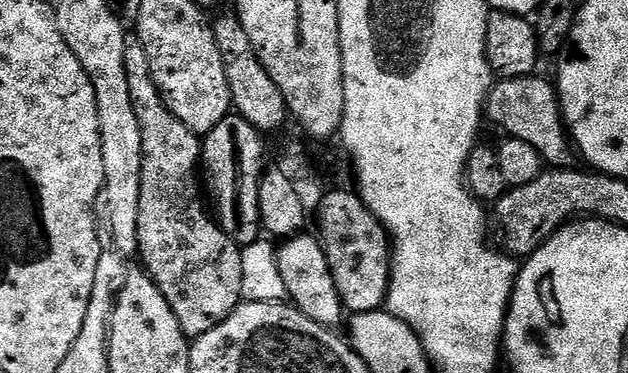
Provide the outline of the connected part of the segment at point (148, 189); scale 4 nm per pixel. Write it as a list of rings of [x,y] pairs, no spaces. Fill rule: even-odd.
[[[129,34],[125,37],[125,65],[127,66],[127,88],[131,90],[131,106],[135,106],[135,114],[137,115],[139,126],[141,127],[141,141],[143,142],[143,156],[141,158],[141,193],[139,194],[139,230],[137,231],[137,251],[139,253],[139,260],[145,263],[142,264],[144,271],[148,272],[149,277],[157,283],[159,290],[163,294],[163,298],[167,298],[167,302],[171,306],[175,318],[179,318],[179,326],[185,331],[185,335],[190,338],[196,338],[207,334],[207,330],[219,326],[240,304],[242,304],[243,258],[241,257],[241,248],[223,231],[221,225],[218,224],[216,219],[211,215],[207,204],[207,209],[205,209],[205,204],[201,201],[203,188],[199,183],[199,165],[201,164],[202,137],[192,132],[187,126],[183,126],[183,122],[179,122],[179,118],[175,118],[175,114],[171,114],[171,110],[163,102],[163,98],[155,86],[155,78],[151,78],[151,62],[147,62],[147,50],[143,46],[143,42],[135,34]]]

